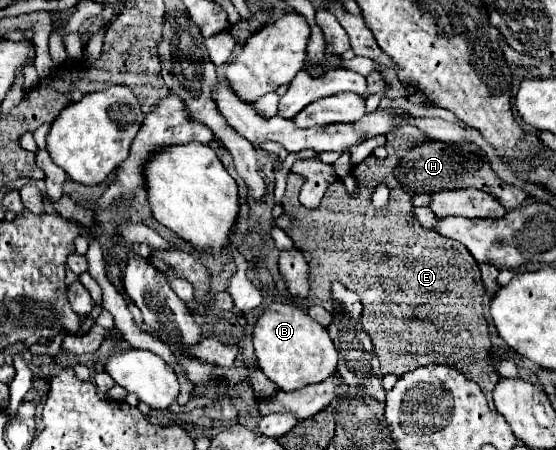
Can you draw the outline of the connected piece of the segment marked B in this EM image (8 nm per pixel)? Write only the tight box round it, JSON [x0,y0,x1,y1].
[252,302,338,392]

